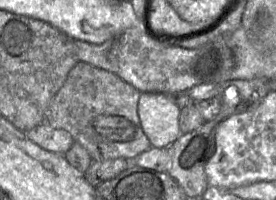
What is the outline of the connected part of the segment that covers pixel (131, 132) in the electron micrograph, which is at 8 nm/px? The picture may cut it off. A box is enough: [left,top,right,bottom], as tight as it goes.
[44,61,152,161]

